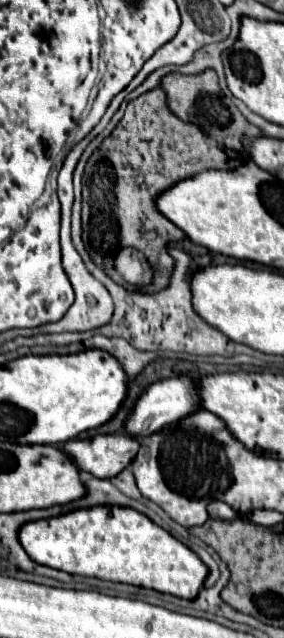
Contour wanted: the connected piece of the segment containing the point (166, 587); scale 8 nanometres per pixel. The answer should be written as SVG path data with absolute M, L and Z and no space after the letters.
M102 505L52 519L30 521L20 529L20 543L30 559L40 565L72 575L146 587L182 599L196 599L208 577L208 567L194 551L150 521L144 513L128 507Z

